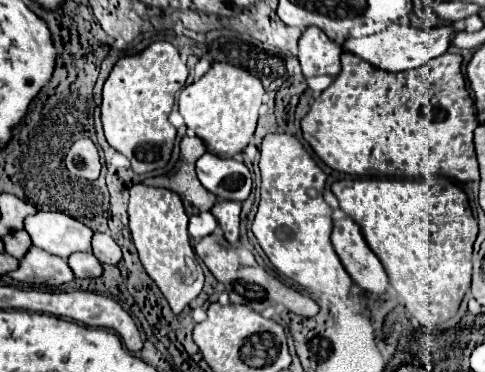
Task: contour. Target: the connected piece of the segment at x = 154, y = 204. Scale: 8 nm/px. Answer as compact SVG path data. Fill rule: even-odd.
M134 184L130 188L128 216L130 216L132 240L138 250L140 262L144 264L144 270L160 288L172 312L180 314L202 292L204 286L204 272L190 246L190 236L186 230L188 216L180 196L176 196L176 192L166 188Z

